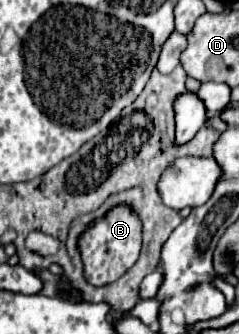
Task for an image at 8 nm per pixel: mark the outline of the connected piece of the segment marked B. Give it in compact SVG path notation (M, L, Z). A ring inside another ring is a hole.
M129 204L113 206L103 218L91 222L77 240L83 260L83 276L91 286L107 286L121 278L139 258L141 252L141 218Z

